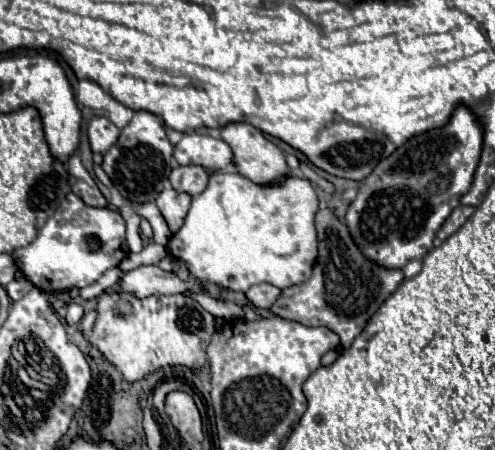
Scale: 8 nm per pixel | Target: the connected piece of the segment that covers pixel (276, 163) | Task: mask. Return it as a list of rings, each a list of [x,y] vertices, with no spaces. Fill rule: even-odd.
[[[231,122],[221,128],[221,140],[231,146],[233,164],[241,176],[245,176],[257,184],[273,184],[273,182],[281,182],[283,176],[289,174],[285,154],[273,142],[269,142],[263,136],[263,132],[257,130],[255,126],[247,124],[247,122]]]

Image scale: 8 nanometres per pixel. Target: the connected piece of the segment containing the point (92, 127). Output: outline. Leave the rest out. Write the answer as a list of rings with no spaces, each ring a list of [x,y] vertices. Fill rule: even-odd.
[[[95,116],[95,118],[89,122],[87,134],[89,134],[91,150],[105,154],[105,152],[115,144],[115,140],[119,138],[121,130],[119,130],[109,118],[105,118],[105,116]]]

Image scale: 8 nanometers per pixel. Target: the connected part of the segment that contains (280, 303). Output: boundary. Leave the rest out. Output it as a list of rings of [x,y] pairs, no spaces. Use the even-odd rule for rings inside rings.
[[[319,210],[315,226],[319,248],[325,248],[325,252],[321,252],[319,262],[313,268],[313,276],[303,284],[285,288],[271,310],[285,320],[295,320],[305,326],[327,326],[339,334],[341,346],[349,348],[355,336],[361,334],[369,316],[375,314],[379,304],[383,304],[383,300],[387,300],[387,296],[391,296],[391,292],[401,284],[403,272],[387,270],[367,260],[359,248],[355,248],[343,220],[339,220],[331,210]]]

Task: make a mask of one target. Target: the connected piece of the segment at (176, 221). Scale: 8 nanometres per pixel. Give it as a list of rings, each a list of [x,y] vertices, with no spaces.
[[[167,188],[167,190],[163,190],[157,196],[155,204],[161,210],[165,222],[169,222],[171,232],[177,232],[181,222],[187,216],[187,210],[189,210],[189,204],[191,204],[191,196],[185,194],[185,192],[177,192],[173,188]]]

